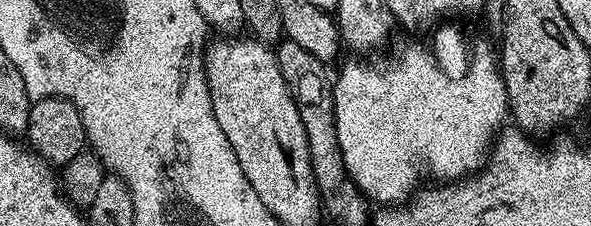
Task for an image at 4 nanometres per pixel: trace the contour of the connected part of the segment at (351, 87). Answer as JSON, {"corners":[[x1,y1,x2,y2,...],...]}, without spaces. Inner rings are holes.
{"corners":[[441,34,437,38,437,58,432,54,431,51,428,50,427,47,424,46,421,42,413,42,410,46,405,46,401,51,397,54,397,62,381,62,376,66,373,62,345,62,341,66,341,71,338,74,335,74,335,77,332,79,333,83,333,115,335,116,335,136,339,140,339,152,343,156,343,164,345,165,345,170,349,174,349,178,353,181,358,190,361,191,362,194,365,195,366,199,370,203,376,204,376,202,381,202,377,204,401,204,406,201,418,189,419,184,417,181,420,178,425,178,429,173,439,177,439,178,453,178,449,180,461,180,466,176,472,175,474,172,481,169,482,166,485,165,487,161,487,155,490,153,491,147,495,141,495,135,502,129,503,123,506,121,504,118,507,118,507,115,510,113,509,108,509,97,507,96,507,92,505,91,505,81,501,78,501,72,499,69,498,59,495,57,494,51,493,54,489,51,489,46,485,42,481,42,477,47,473,50,473,55,469,58,469,50,465,47,465,38,461,34]]}

